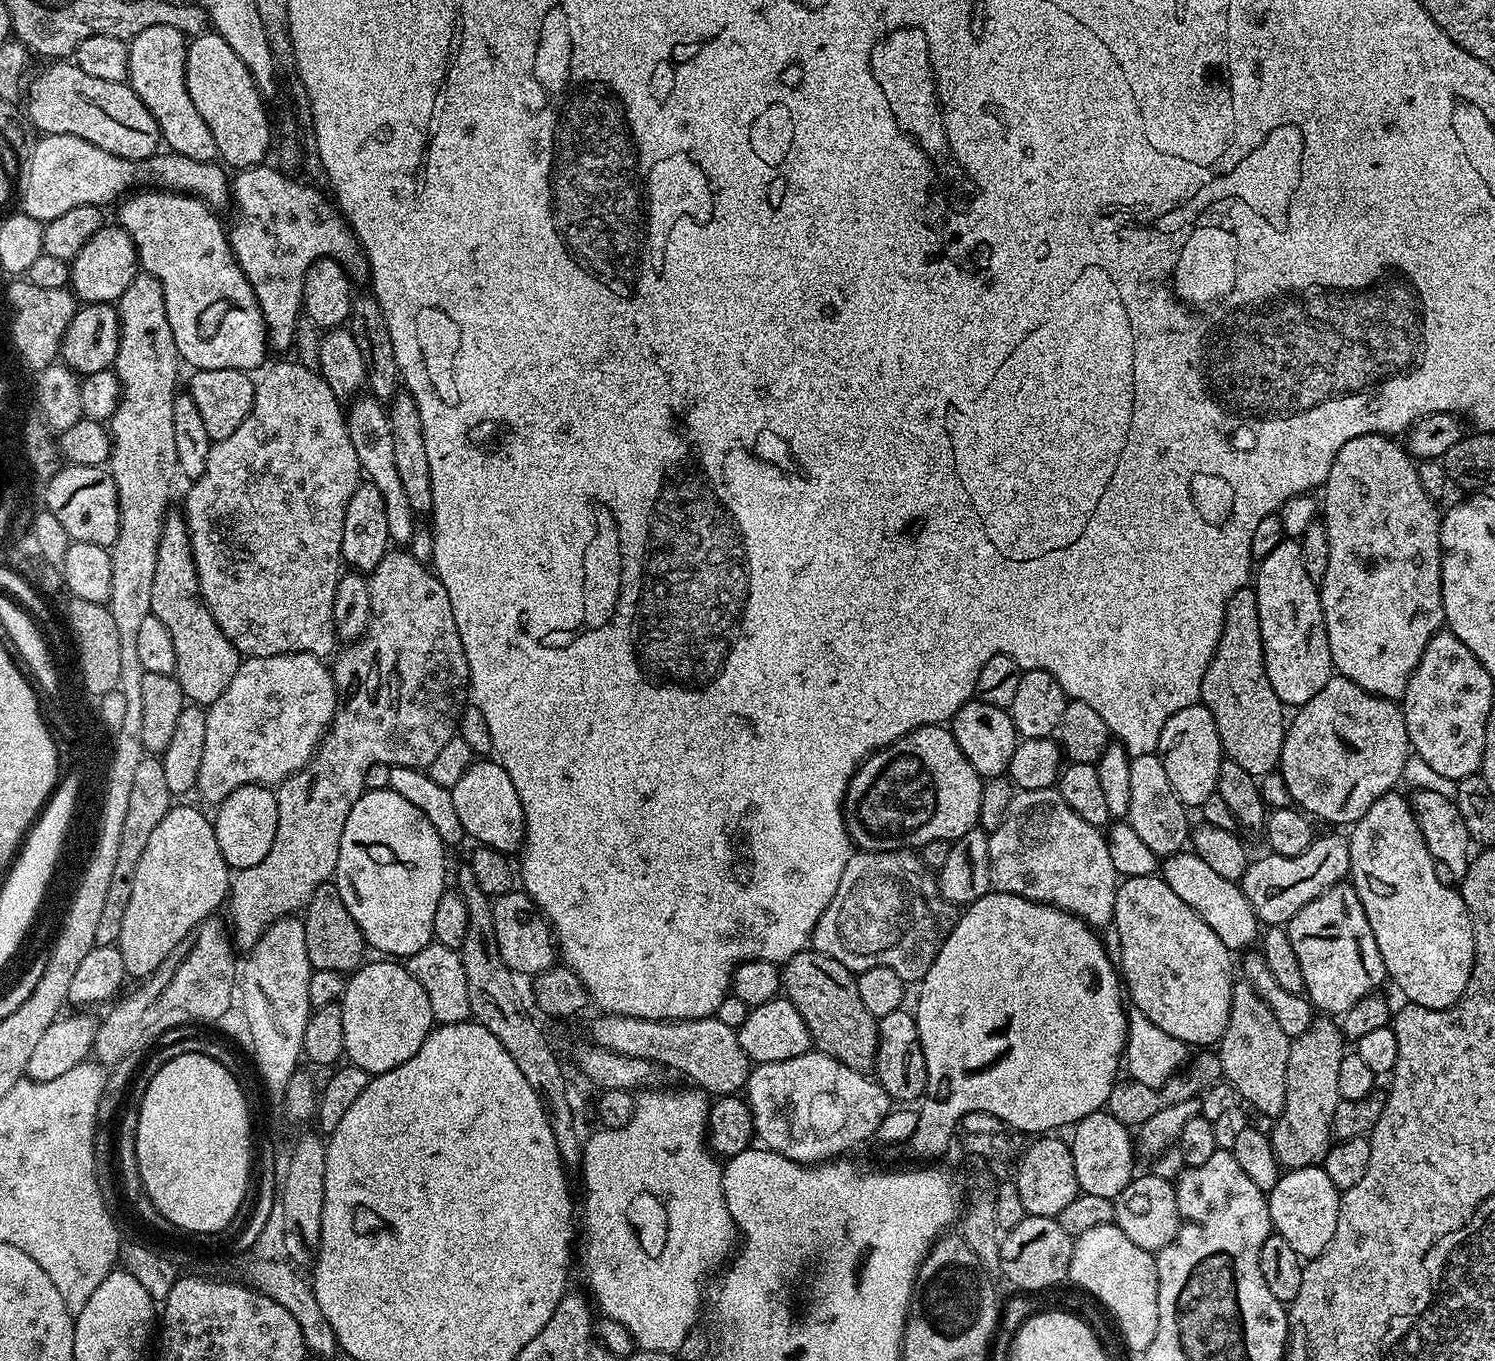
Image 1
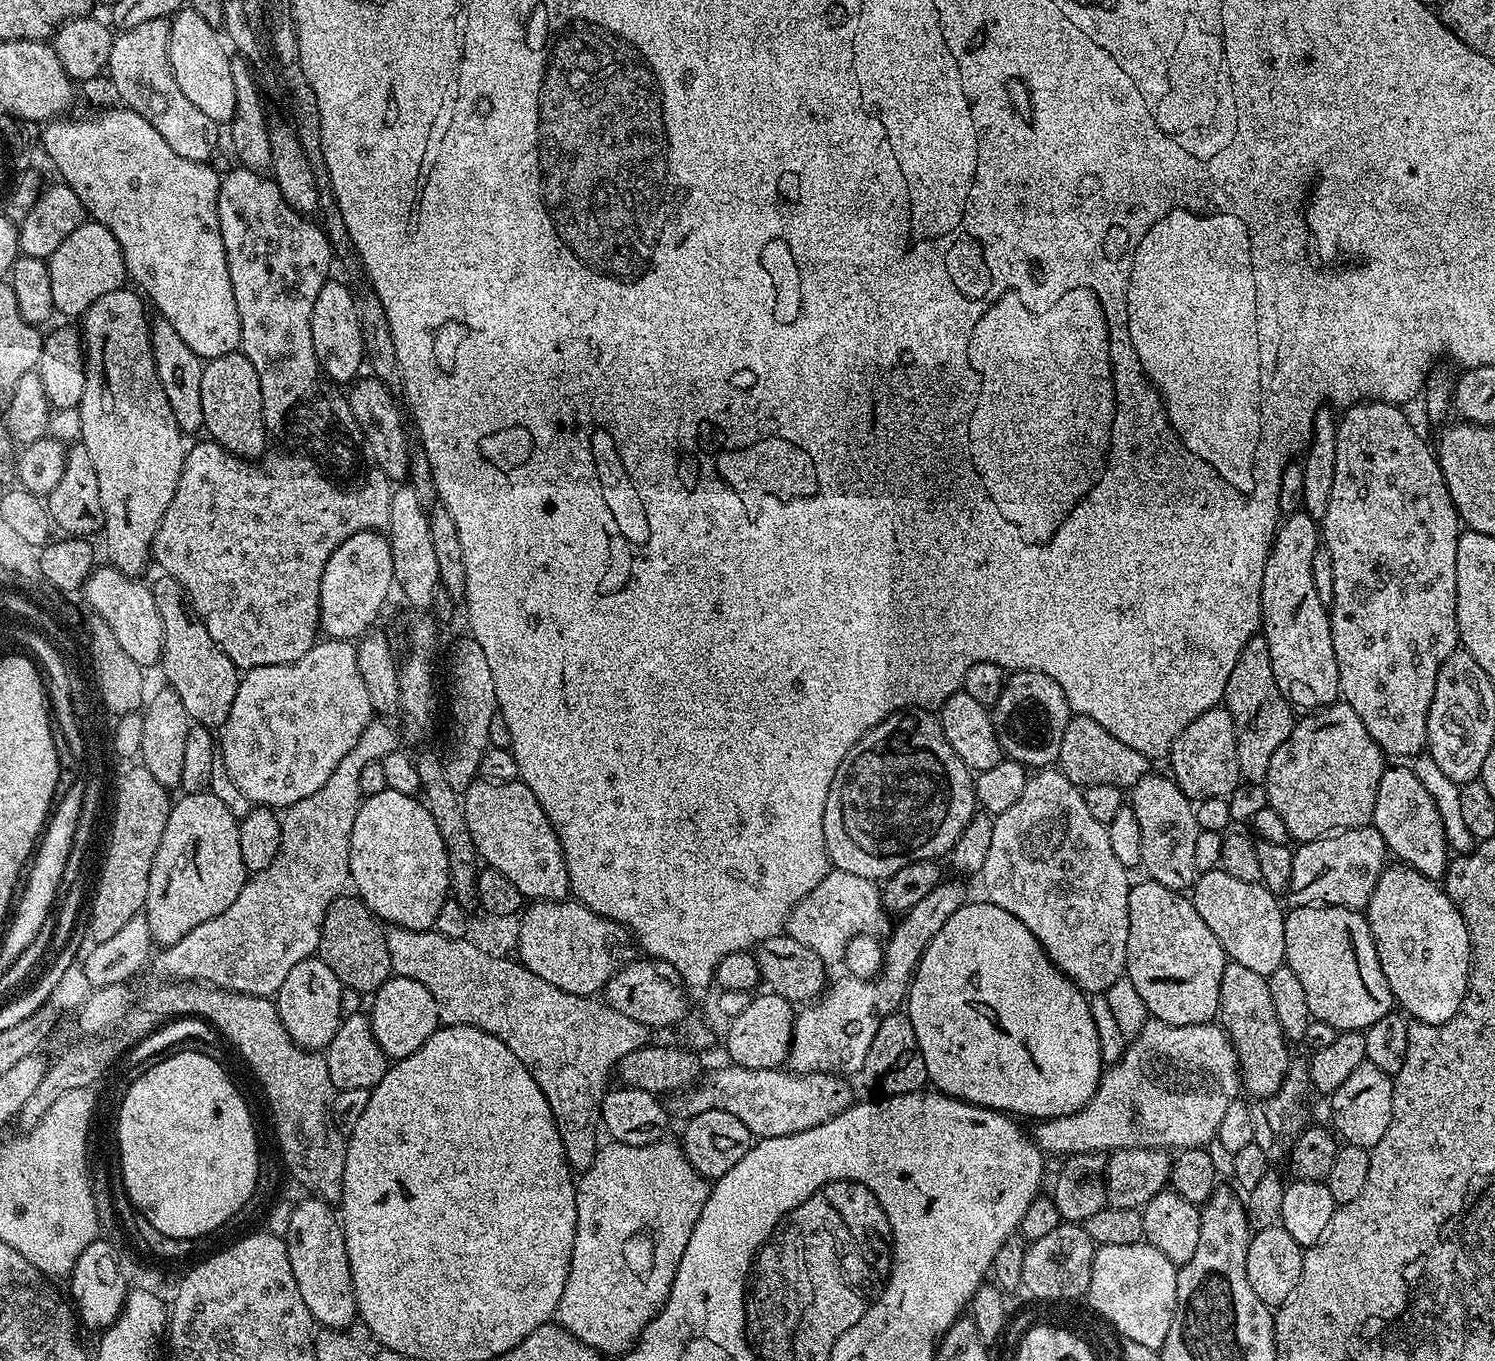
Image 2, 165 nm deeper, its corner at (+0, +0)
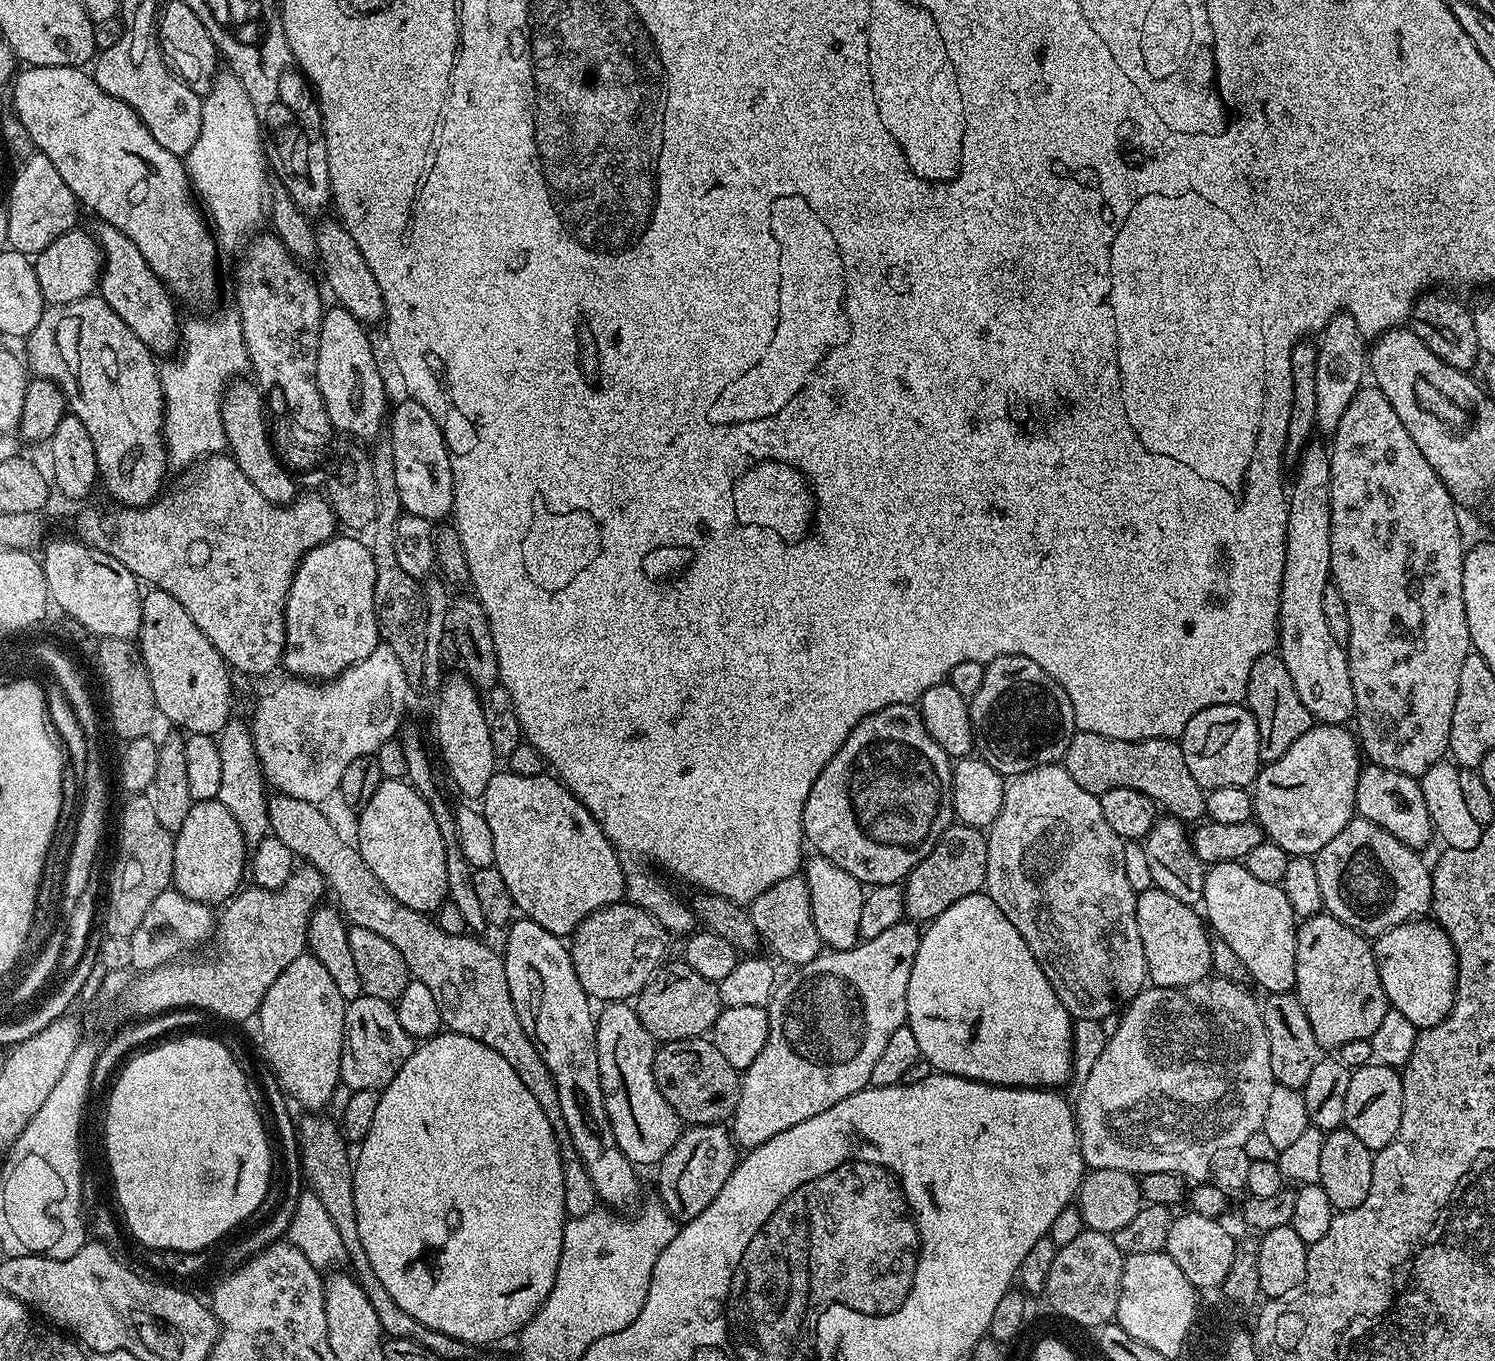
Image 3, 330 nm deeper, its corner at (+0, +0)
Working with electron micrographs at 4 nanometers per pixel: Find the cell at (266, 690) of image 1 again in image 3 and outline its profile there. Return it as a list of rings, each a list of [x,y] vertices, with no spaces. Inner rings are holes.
[[[379,643],[370,654],[343,674],[332,680],[313,682],[299,678],[284,678],[256,704],[256,713],[250,717],[253,746],[263,778],[276,792],[290,798],[302,798],[311,804],[320,804],[335,793],[342,782],[346,766],[356,758],[371,756],[382,742],[393,739],[401,731],[404,703],[408,700],[410,683],[401,662],[386,643]]]

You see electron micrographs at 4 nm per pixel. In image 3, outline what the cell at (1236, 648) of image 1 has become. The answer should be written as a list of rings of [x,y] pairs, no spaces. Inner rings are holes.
[[[1275,651],[1267,652],[1254,666],[1250,666],[1246,707],[1252,711],[1254,722],[1260,735],[1260,759],[1264,762],[1275,761],[1306,734],[1314,723],[1310,710],[1302,706],[1302,698],[1298,698],[1298,690],[1294,690],[1294,678],[1290,678],[1290,670],[1286,670],[1286,662]]]

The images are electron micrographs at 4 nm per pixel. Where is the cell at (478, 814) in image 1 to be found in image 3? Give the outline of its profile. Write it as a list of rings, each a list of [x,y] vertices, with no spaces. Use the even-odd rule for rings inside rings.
[[[500,770],[490,778],[489,785],[486,786],[482,799],[484,805],[484,824],[488,827],[488,832],[492,835],[492,856],[494,859],[494,867],[498,870],[498,874],[502,874],[502,878],[506,882],[506,890],[510,890],[510,898],[513,905],[517,909],[520,908],[527,919],[538,922],[538,926],[542,926],[542,930],[550,930],[550,934],[561,938],[571,937],[572,933],[582,921],[590,914],[594,914],[600,908],[605,908],[611,904],[621,903],[626,896],[626,868],[623,868],[622,857],[616,848],[606,838],[606,834],[598,826],[598,822],[590,814],[590,810],[586,810],[586,806],[582,806],[582,802],[578,802],[578,798],[568,788],[560,783],[555,775],[545,774],[543,776],[531,776],[530,778],[522,778],[522,774],[514,774],[507,770]]]

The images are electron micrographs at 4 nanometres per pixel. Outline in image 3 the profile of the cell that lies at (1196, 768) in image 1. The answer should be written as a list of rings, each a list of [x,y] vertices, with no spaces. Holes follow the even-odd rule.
[[[1243,703],[1210,706],[1194,714],[1186,722],[1186,730],[1178,737],[1178,743],[1190,774],[1194,774],[1194,782],[1206,790],[1218,786],[1248,788],[1255,783],[1262,767],[1258,726],[1252,711]]]

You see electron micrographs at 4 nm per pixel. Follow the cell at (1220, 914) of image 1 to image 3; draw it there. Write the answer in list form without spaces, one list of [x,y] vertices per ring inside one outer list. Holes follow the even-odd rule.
[[[1243,863],[1214,864],[1204,874],[1204,899],[1202,912],[1217,937],[1224,939],[1241,958],[1250,980],[1269,992],[1290,992],[1296,986],[1296,929],[1298,917],[1290,910],[1283,887],[1254,878]]]

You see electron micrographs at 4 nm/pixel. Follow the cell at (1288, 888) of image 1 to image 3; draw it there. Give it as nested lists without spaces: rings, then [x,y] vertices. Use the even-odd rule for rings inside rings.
[[[1353,818],[1340,834],[1331,838],[1330,842],[1326,843],[1326,846],[1322,846],[1320,852],[1314,856],[1318,870],[1318,886],[1322,890],[1323,911],[1327,915],[1338,918],[1343,924],[1368,938],[1380,936],[1394,926],[1405,924],[1407,920],[1427,917],[1432,906],[1432,874],[1429,865],[1427,863],[1424,865],[1424,860],[1420,856],[1423,855],[1417,849],[1406,846],[1406,842],[1398,842],[1398,838],[1394,838],[1394,834],[1390,834],[1382,826],[1363,818]]]

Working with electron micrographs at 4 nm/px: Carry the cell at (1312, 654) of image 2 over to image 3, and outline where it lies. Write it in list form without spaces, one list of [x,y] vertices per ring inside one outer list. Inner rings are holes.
[[[1309,442],[1302,459],[1295,465],[1296,485],[1291,485],[1288,496],[1288,540],[1286,566],[1282,570],[1280,591],[1280,635],[1278,654],[1294,678],[1294,690],[1302,698],[1302,706],[1310,710],[1313,721],[1322,724],[1347,725],[1355,717],[1356,703],[1350,682],[1350,666],[1345,645],[1334,642],[1334,634],[1326,627],[1326,614],[1322,614],[1322,590],[1330,583],[1330,514],[1332,513],[1332,458],[1327,447]]]

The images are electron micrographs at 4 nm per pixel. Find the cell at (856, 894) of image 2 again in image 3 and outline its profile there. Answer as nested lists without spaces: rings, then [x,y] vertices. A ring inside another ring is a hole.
[[[803,875],[782,878],[782,882],[774,882],[770,890],[762,890],[762,894],[758,894],[758,898],[752,900],[750,915],[761,941],[773,952],[771,955],[781,956],[786,963],[792,964],[788,966],[805,964],[820,955],[822,945],[818,938],[818,930],[814,930],[810,890]]]

